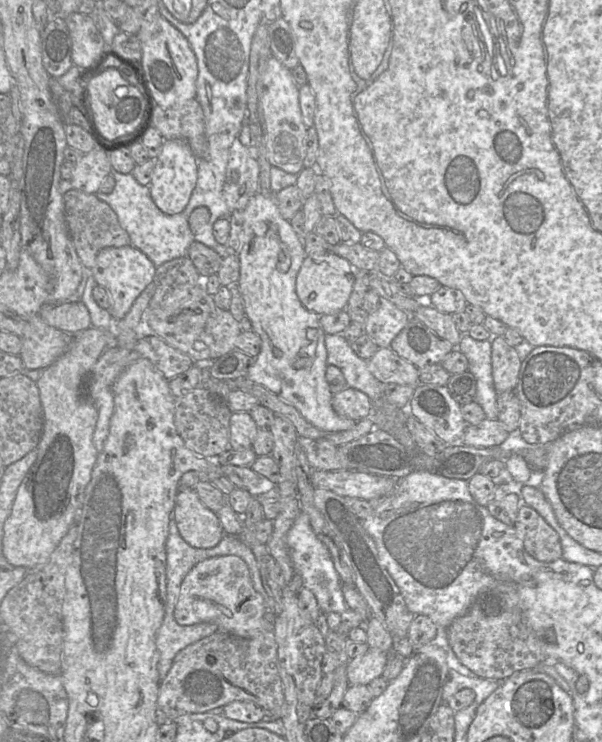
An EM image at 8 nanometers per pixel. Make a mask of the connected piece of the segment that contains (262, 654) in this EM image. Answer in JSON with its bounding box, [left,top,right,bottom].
[156,630,284,725]

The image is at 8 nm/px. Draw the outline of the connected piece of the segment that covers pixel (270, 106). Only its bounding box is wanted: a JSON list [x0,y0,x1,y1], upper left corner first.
[261,56,306,175]

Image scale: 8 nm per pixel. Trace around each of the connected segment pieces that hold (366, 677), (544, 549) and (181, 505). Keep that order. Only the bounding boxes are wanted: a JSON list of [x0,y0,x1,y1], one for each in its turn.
[[346,649,387,685],[514,505,562,562],[173,484,225,548]]

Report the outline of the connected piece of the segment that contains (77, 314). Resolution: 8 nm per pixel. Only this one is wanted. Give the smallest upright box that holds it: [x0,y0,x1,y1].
[39,301,91,335]

